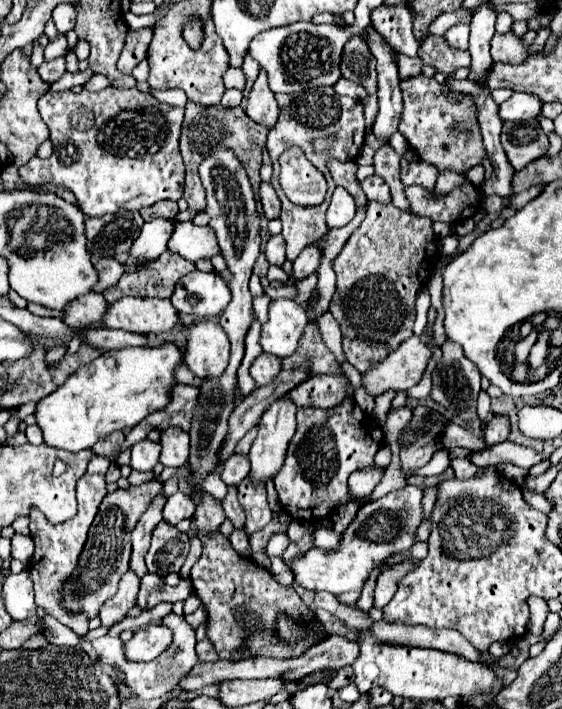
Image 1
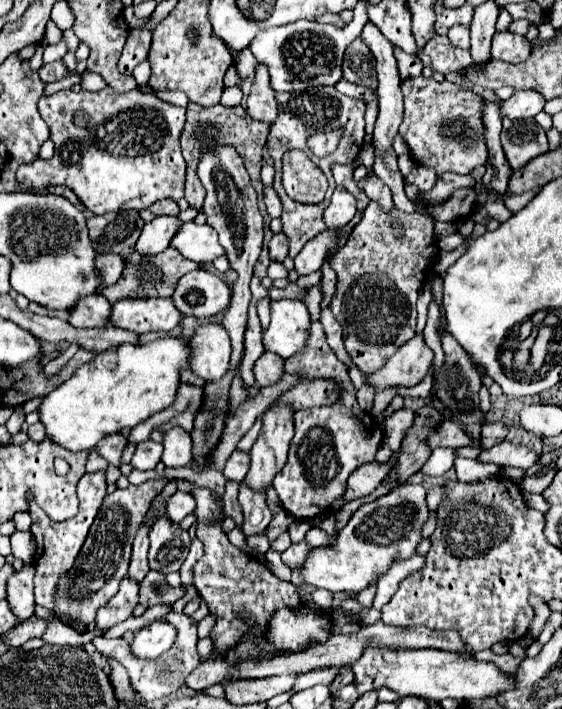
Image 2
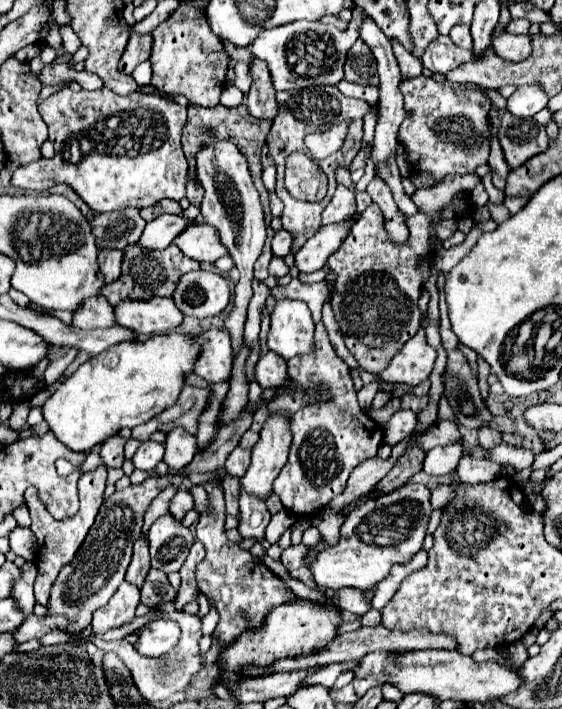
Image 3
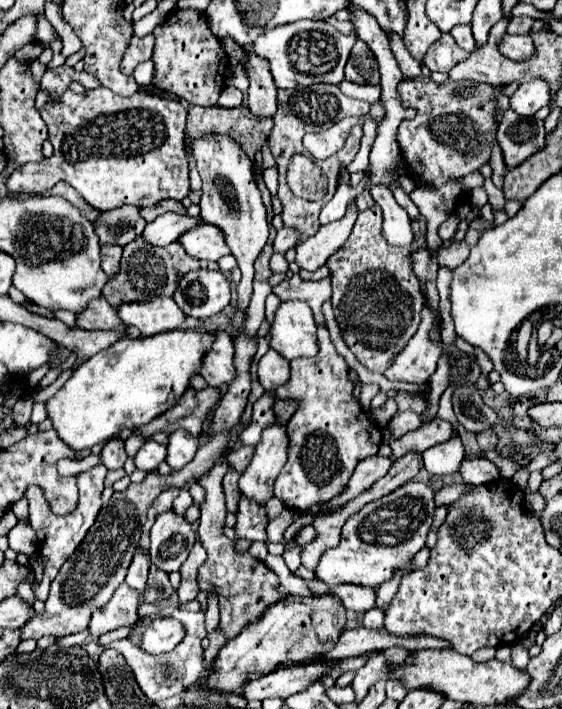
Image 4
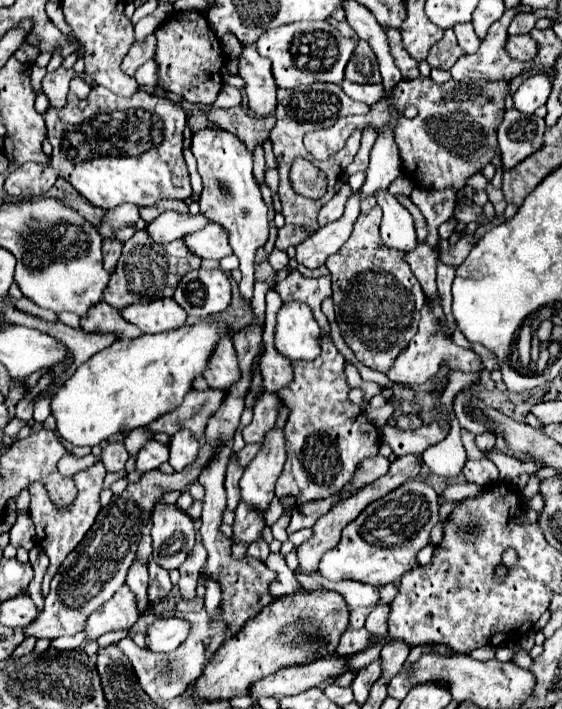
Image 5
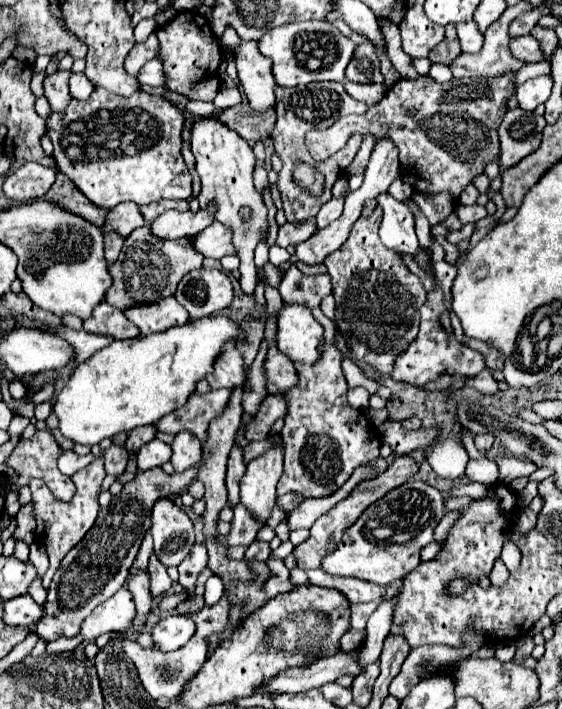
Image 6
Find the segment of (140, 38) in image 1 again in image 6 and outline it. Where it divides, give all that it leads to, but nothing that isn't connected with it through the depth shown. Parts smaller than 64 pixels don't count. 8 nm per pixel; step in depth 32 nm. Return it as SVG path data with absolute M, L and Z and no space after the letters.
M150 34L148 40L144 44L134 44L134 48L128 52L126 60L124 60L124 70L130 74L130 76L136 76L138 70L152 58L156 58L156 52L158 52L158 40L156 40L156 34Z

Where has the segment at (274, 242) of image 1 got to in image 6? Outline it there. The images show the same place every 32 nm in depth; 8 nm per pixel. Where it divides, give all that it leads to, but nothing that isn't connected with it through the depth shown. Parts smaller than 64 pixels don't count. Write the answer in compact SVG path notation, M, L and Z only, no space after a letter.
M284 224L280 226L280 232L278 232L278 240L276 244L286 248L290 244L300 244L304 240L308 240L316 230L316 224Z

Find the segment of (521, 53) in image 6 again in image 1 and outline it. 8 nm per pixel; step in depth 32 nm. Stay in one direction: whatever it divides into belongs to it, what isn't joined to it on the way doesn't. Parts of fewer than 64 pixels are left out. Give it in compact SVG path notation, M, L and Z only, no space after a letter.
M512 32L494 34L490 40L490 52L492 58L502 64L522 64L526 60L526 48Z

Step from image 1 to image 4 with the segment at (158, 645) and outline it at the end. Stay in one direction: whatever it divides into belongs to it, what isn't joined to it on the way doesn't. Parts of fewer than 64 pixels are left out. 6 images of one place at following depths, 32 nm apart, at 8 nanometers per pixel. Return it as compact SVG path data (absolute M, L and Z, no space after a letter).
M156 618L146 626L140 650L144 650L146 654L164 654L176 648L176 644L180 644L182 638L184 638L184 628L178 620Z

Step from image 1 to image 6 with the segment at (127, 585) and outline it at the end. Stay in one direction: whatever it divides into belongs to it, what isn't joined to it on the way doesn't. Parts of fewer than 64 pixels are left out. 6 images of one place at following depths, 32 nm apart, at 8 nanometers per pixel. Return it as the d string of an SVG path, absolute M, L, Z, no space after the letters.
M124 586L108 602L100 604L100 608L92 612L92 616L88 616L88 620L84 622L82 634L90 642L106 632L124 632L132 626L134 618L136 618L134 598L130 590Z

